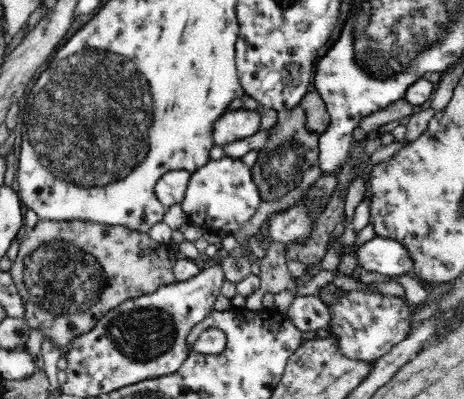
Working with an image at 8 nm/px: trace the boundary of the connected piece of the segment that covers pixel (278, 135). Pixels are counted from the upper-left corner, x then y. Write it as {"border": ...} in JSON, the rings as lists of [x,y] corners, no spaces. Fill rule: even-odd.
{"border":[[[298,105],[293,109],[278,112],[277,123],[270,129],[269,139],[256,151],[257,159],[254,165],[249,167],[261,202],[278,200],[295,189],[301,182],[303,173],[318,161],[319,151],[318,133],[307,129],[304,111]]]}

